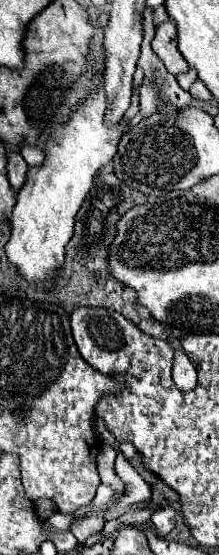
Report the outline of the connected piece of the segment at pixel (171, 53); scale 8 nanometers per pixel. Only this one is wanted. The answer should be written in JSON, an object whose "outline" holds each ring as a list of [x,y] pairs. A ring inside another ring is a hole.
{"outline":[[[171,19],[157,25],[151,47],[153,47],[155,55],[165,63],[169,73],[179,75],[189,69],[187,61],[183,59],[183,55],[177,49],[177,31],[175,31],[175,23]]]}

